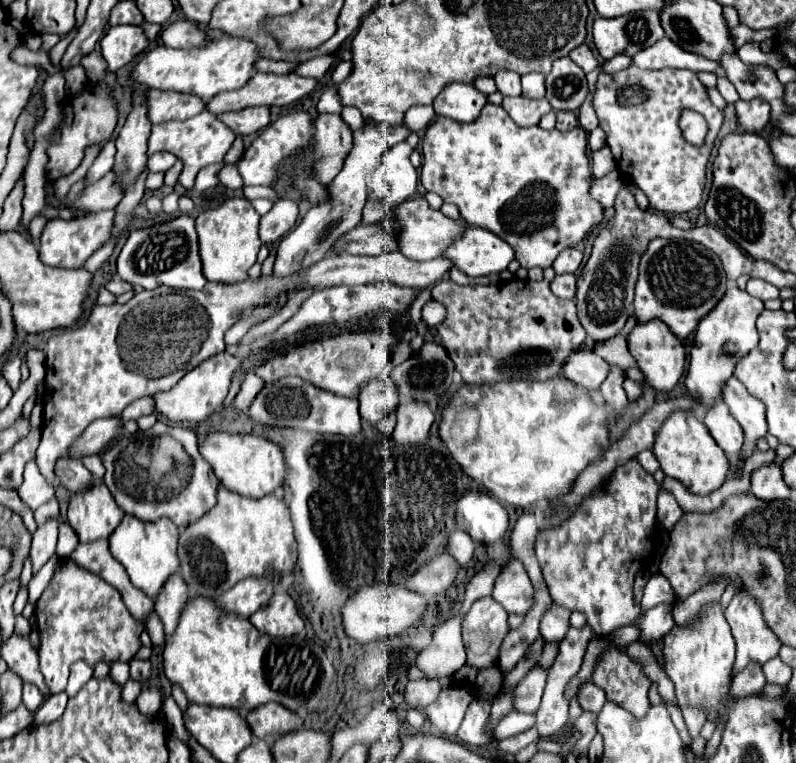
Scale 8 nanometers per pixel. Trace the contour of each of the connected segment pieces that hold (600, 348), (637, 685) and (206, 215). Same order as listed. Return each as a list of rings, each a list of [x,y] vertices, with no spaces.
[[[617,334],[605,342],[595,342],[593,350],[611,366],[619,366],[621,370],[629,370],[637,366],[637,360],[633,360],[631,352],[627,350],[627,340],[623,334]]]
[[[607,648],[605,654],[601,656],[601,660],[597,662],[595,666],[595,672],[593,672],[593,684],[597,684],[599,688],[605,690],[607,694],[607,700],[615,702],[617,706],[629,710],[633,716],[637,718],[643,718],[647,708],[649,708],[649,698],[647,698],[647,692],[649,692],[649,686],[651,686],[651,680],[641,672],[641,666],[637,662],[633,662],[623,650],[619,648]]]
[[[227,198],[203,210],[195,218],[195,224],[205,278],[209,282],[221,284],[239,284],[239,280],[247,280],[247,270],[255,264],[257,252],[261,248],[261,240],[257,236],[259,214],[253,210],[251,202],[247,198]]]

